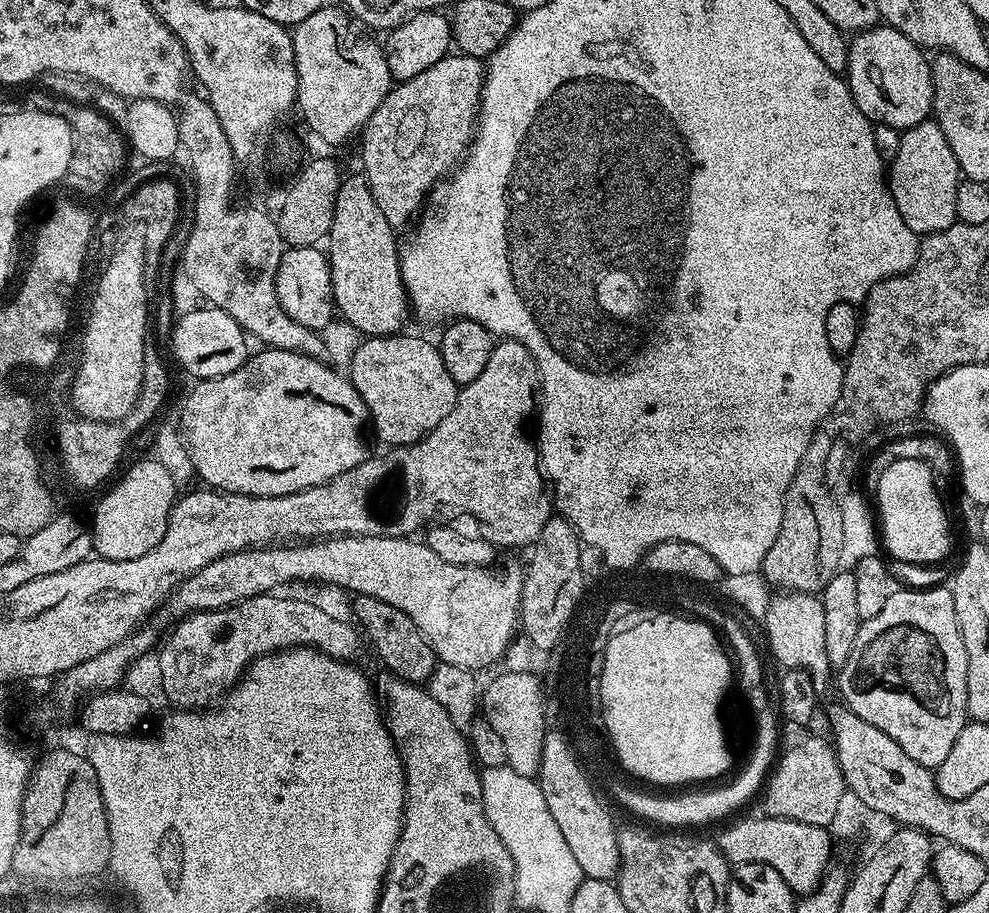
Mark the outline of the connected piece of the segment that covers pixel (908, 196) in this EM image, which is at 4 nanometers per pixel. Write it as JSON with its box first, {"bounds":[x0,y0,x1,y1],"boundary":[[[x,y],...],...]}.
{"bounds":[886,119,962,234],"boundary":[[[926,119],[918,126],[910,126],[901,131],[898,154],[894,154],[886,175],[888,188],[892,191],[894,198],[896,212],[902,214],[902,222],[906,222],[906,226],[910,226],[910,230],[914,234],[946,230],[951,224],[957,223],[954,197],[958,194],[962,173],[954,158],[954,150],[950,150],[950,142],[946,142],[946,134],[942,134],[942,130],[936,125],[935,119]]]}

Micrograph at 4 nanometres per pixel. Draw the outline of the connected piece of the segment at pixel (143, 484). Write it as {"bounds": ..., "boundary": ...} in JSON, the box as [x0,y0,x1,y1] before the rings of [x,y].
{"bounds":[90,460,178,560],"boundary":[[[140,460],[128,468],[128,473],[101,498],[96,504],[96,513],[90,520],[92,534],[92,546],[95,555],[102,560],[129,560],[130,558],[142,558],[162,538],[168,529],[168,520],[172,517],[172,506],[178,499],[176,492],[176,480],[172,472],[160,460]]]}

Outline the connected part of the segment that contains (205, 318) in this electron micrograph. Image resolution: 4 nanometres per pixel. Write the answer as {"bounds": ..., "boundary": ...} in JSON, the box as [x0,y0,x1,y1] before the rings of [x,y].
{"bounds":[170,306,250,381],"boundary":[[[201,306],[193,313],[181,315],[175,321],[170,341],[170,349],[176,355],[176,360],[189,372],[196,376],[197,381],[213,380],[226,374],[234,374],[238,366],[242,366],[248,360],[250,349],[249,339],[243,328],[230,318],[220,308]]]}

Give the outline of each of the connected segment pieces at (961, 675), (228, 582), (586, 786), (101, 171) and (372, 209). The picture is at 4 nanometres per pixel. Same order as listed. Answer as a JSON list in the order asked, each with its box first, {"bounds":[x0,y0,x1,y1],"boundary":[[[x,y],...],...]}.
[{"bounds":[839,587,970,770],"boundary":[[[951,587],[920,588],[917,592],[912,588],[906,589],[905,592],[897,590],[890,594],[885,608],[880,613],[874,614],[874,618],[861,623],[858,638],[854,638],[854,650],[850,650],[850,658],[844,661],[839,669],[839,672],[841,671],[840,692],[844,695],[841,697],[843,703],[847,704],[850,710],[854,710],[854,714],[858,714],[858,718],[870,722],[870,726],[878,726],[878,730],[882,730],[882,734],[890,734],[890,738],[894,738],[894,742],[898,742],[898,746],[902,746],[902,750],[906,750],[906,754],[910,754],[910,758],[914,758],[914,762],[934,770],[942,762],[946,762],[946,758],[950,754],[950,746],[954,746],[954,742],[958,742],[958,734],[962,734],[965,724],[970,720],[966,706],[967,665],[968,655],[966,654],[966,646],[962,646],[962,634],[958,626],[958,614],[954,614],[954,598]]]},{"bounds":[166,536,524,670],"boundary":[[[334,536],[331,538],[320,538],[315,542],[292,542],[287,546],[265,546],[262,548],[243,548],[241,552],[231,552],[222,558],[218,558],[214,562],[210,562],[210,566],[202,566],[202,570],[198,570],[194,575],[186,577],[175,592],[168,597],[166,601],[166,609],[172,615],[172,618],[183,618],[191,616],[193,612],[212,612],[215,608],[228,608],[231,604],[240,604],[244,600],[249,600],[255,596],[263,596],[265,594],[275,593],[283,584],[292,584],[295,580],[321,580],[324,584],[333,584],[336,588],[349,588],[352,594],[356,596],[373,596],[374,598],[382,598],[382,602],[390,602],[390,606],[398,606],[398,610],[402,610],[402,614],[406,614],[414,622],[414,626],[418,626],[418,630],[422,630],[422,634],[426,638],[426,642],[430,642],[430,646],[434,650],[437,661],[449,663],[453,666],[464,667],[471,670],[479,670],[478,668],[488,668],[504,651],[508,648],[508,643],[512,640],[512,634],[518,630],[518,621],[520,618],[520,595],[522,594],[522,586],[524,585],[524,572],[516,564],[508,564],[505,568],[500,568],[497,572],[491,572],[488,566],[473,566],[468,562],[442,562],[442,558],[438,558],[438,554],[434,554],[434,550],[430,550],[427,544],[416,538],[407,536]]]},{"bounds":[538,730,620,882],"boundary":[[[558,730],[545,731],[538,773],[542,798],[546,798],[546,806],[550,806],[550,814],[554,814],[554,822],[558,822],[558,830],[562,830],[562,838],[566,838],[566,846],[570,846],[585,878],[612,882],[620,871],[618,828],[612,825],[611,814],[596,797],[587,774],[580,769],[576,758],[578,752],[561,737]]]},{"bounds":[28,90,126,185],"boundary":[[[43,90],[30,93],[28,100],[35,111],[58,114],[70,126],[72,131],[71,178],[96,180],[96,184],[100,184],[100,180],[105,180],[109,185],[115,181],[115,176],[119,174],[120,167],[124,164],[124,152],[126,153],[126,140],[117,125],[90,106],[63,100],[61,96],[53,96]]]},{"bounds":[326,175,410,337],"boundary":[[[345,175],[334,206],[334,222],[326,237],[326,255],[332,275],[335,311],[365,337],[397,335],[410,317],[410,301],[400,273],[396,236],[390,222],[386,222],[386,214],[378,210],[378,202],[374,202],[365,176]]]}]

